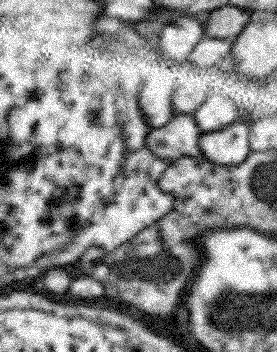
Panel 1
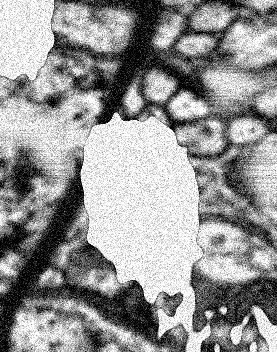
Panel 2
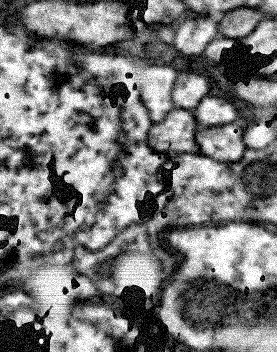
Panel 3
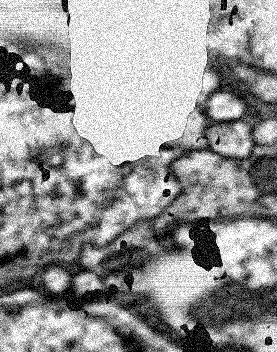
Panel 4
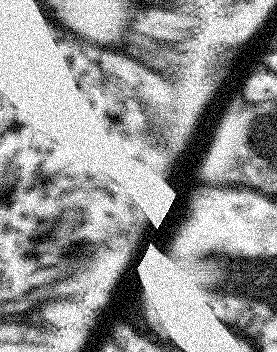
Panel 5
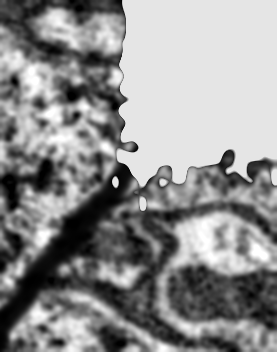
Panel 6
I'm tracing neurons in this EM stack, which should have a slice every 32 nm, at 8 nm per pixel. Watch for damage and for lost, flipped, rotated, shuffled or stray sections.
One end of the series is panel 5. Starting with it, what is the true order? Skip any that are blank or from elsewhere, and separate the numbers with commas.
5, 1, 2, 6, 3, 4

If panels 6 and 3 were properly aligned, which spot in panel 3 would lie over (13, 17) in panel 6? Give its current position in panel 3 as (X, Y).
(2, 8)

